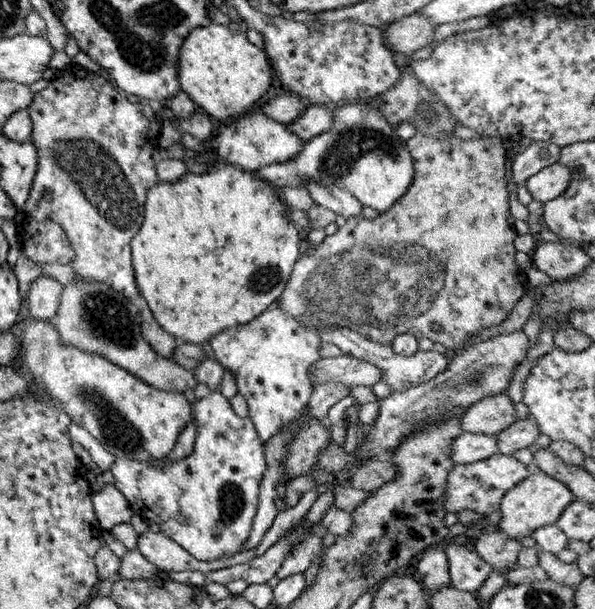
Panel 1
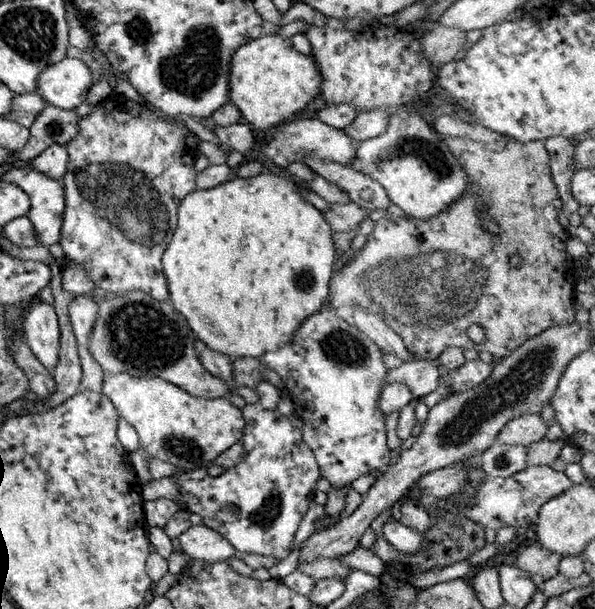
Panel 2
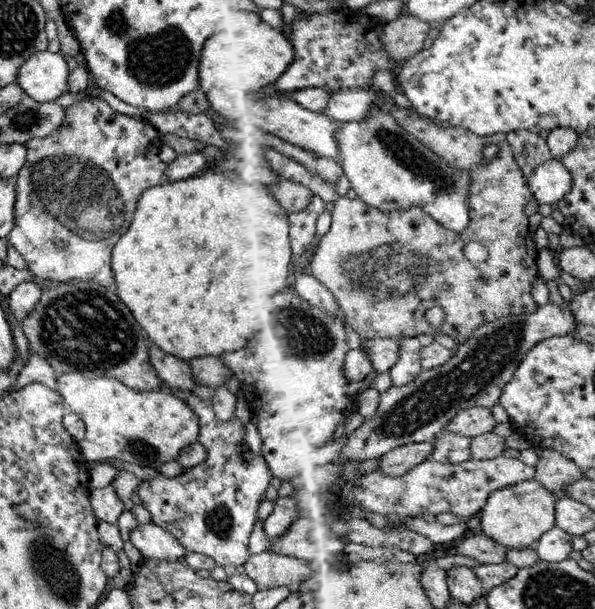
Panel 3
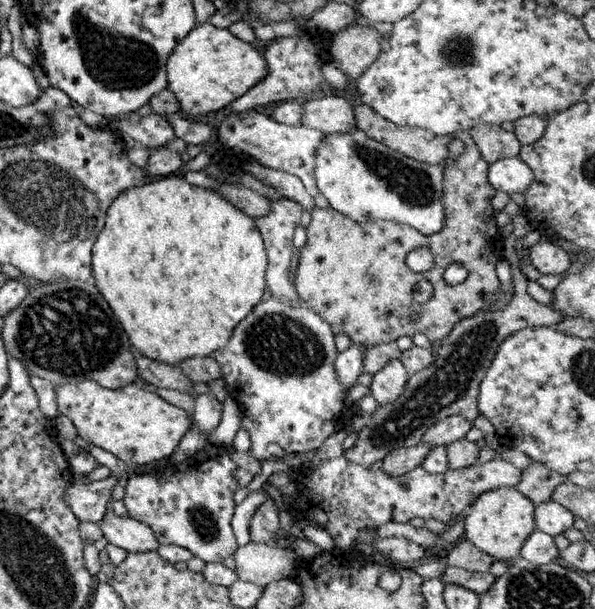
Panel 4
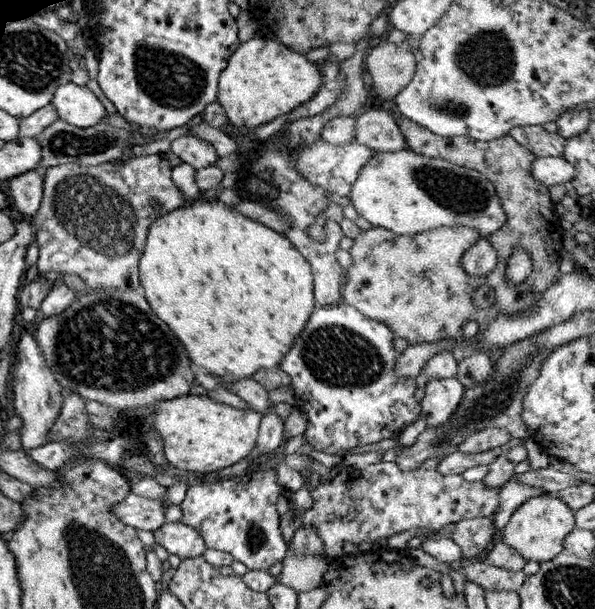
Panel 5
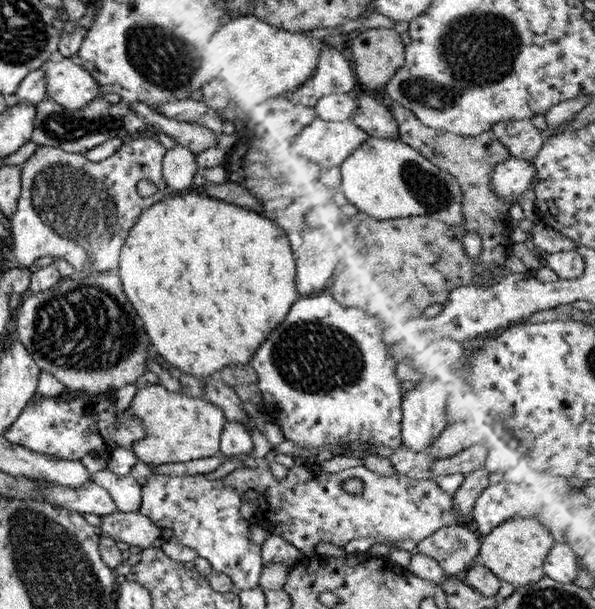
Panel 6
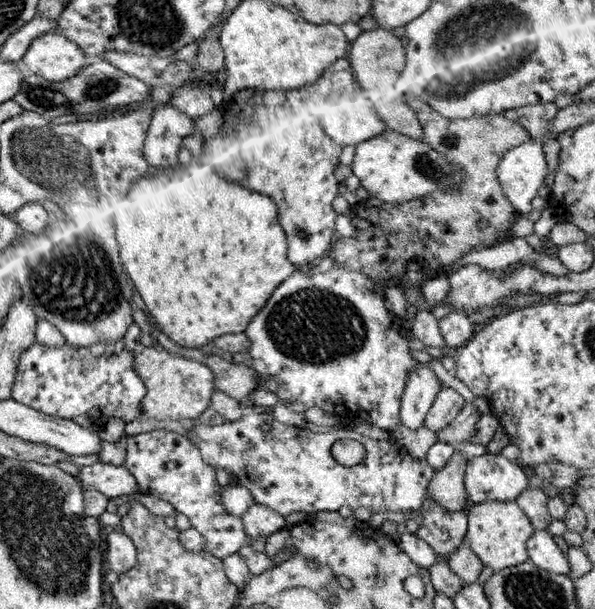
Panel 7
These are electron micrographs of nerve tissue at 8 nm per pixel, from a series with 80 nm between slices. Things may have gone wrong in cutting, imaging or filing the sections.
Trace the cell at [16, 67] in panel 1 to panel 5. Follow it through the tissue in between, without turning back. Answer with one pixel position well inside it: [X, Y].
[75, 106]

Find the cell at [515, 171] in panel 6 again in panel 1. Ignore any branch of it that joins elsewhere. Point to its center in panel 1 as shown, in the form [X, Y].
[548, 184]

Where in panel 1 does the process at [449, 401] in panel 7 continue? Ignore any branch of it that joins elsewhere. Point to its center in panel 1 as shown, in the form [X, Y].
[489, 418]

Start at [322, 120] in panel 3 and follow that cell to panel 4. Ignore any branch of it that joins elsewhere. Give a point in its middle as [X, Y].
[291, 150]

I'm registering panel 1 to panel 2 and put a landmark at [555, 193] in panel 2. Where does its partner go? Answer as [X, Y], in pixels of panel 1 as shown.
[506, 190]

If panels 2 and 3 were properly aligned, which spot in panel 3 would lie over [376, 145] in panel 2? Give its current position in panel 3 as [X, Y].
[341, 128]

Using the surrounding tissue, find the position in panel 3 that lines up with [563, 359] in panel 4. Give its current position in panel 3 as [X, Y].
[588, 364]

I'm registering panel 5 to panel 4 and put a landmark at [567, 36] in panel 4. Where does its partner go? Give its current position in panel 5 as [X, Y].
[594, 46]

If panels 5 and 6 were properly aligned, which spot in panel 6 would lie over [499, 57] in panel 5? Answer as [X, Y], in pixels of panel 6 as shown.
[497, 48]

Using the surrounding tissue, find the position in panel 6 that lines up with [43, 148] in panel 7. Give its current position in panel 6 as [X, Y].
[64, 193]

